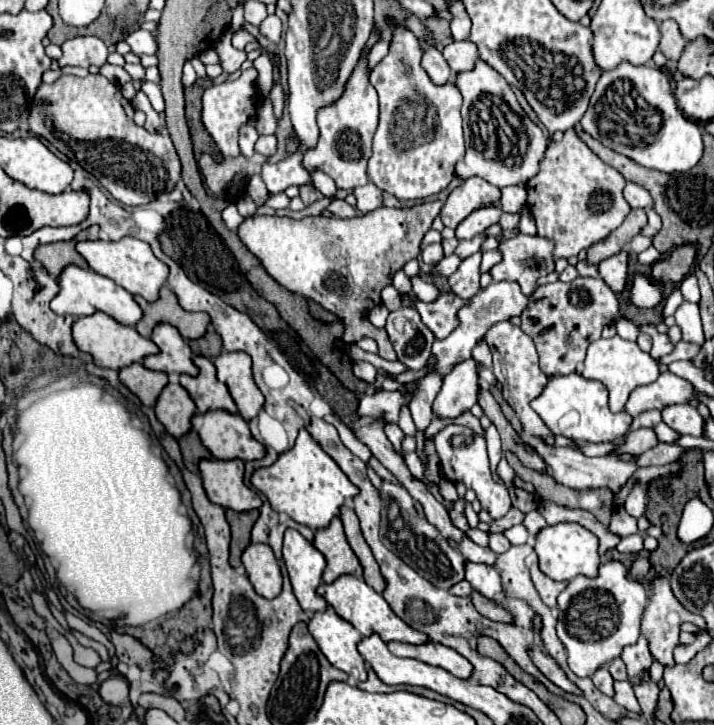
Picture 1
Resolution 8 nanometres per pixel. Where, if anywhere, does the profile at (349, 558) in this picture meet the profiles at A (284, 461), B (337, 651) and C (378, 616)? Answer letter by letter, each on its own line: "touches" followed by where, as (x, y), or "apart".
A: touches (327, 524)
B: apart
C: touches (342, 575)

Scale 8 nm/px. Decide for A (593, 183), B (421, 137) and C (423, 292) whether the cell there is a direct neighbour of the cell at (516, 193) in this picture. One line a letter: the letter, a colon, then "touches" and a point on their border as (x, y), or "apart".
A: touches (527, 196)
B: apart
C: apart

